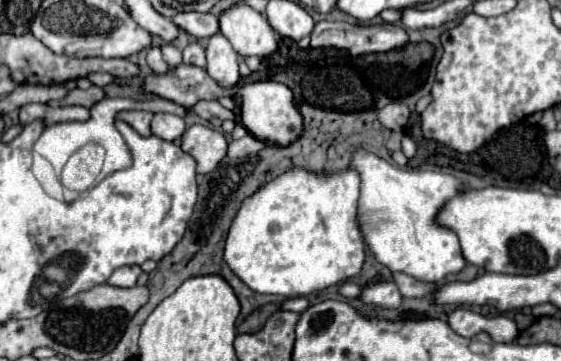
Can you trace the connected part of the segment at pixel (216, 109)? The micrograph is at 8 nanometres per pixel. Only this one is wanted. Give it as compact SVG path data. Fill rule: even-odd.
M199 100L193 108L191 108L197 116L201 116L203 120L209 120L213 116L221 118L221 120L233 120L233 112L231 110L225 110L217 100Z

